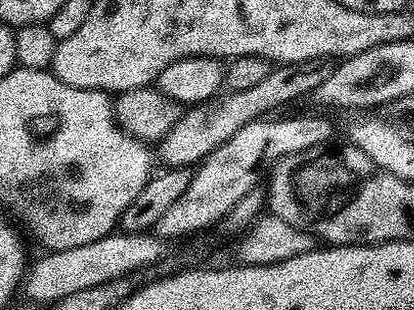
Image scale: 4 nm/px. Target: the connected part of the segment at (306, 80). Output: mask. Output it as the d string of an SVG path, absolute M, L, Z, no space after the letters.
M308 58L308 62L292 62L271 67L268 78L260 82L260 86L252 86L248 90L239 92L227 91L219 94L213 100L205 100L202 104L195 104L183 111L176 126L163 140L157 141L156 156L167 168L185 168L197 165L211 156L240 126L248 126L248 122L261 120L273 108L278 108L301 96L309 97L332 74L335 61L330 58Z

